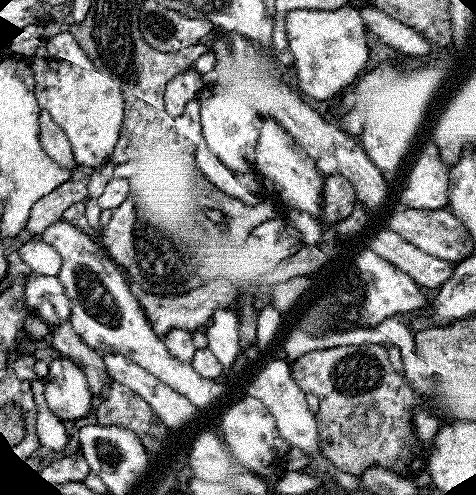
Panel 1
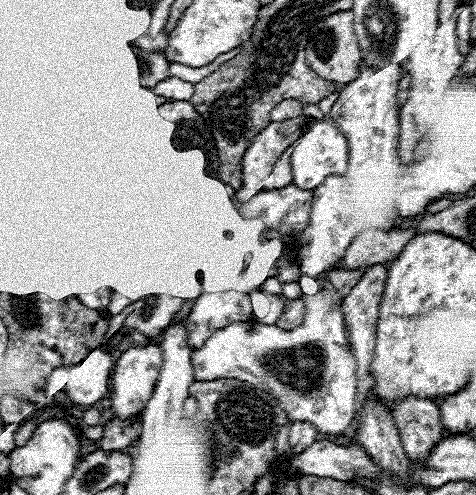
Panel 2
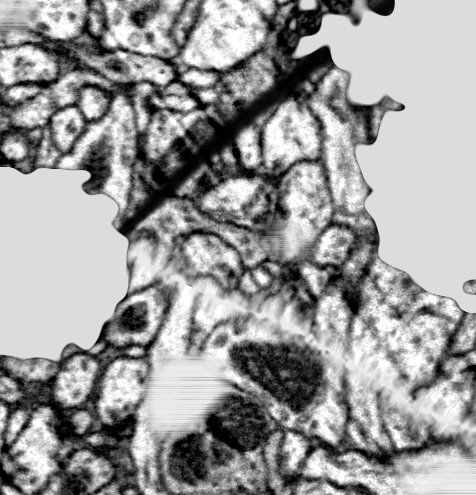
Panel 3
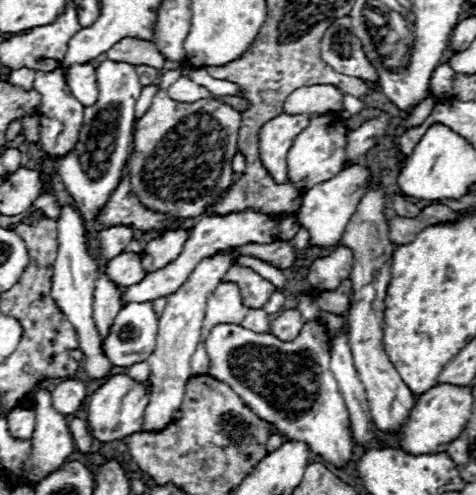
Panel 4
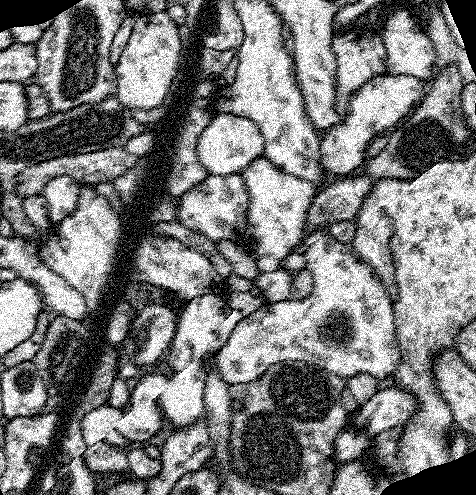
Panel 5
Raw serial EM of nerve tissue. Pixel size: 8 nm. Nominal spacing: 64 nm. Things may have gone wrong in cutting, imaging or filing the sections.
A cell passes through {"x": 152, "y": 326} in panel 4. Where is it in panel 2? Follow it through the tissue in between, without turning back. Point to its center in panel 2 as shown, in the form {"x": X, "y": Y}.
{"x": 150, "y": 314}

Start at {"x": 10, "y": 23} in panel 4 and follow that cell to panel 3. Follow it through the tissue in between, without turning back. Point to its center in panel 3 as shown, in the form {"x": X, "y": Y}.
{"x": 60, "y": 14}

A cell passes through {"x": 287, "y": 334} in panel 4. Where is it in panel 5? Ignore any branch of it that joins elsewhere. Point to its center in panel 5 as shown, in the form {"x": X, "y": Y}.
{"x": 303, "y": 286}

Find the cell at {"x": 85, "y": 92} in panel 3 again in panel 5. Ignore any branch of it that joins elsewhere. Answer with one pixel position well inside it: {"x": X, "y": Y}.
{"x": 60, "y": 194}

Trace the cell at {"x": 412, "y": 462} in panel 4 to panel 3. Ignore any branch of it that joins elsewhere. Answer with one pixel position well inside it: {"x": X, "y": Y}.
{"x": 400, "y": 480}

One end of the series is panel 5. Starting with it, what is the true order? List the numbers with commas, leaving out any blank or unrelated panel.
5, 2, 3, 1, 4

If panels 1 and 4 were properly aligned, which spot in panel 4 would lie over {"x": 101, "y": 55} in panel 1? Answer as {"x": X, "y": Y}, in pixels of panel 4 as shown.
{"x": 277, "y": 21}

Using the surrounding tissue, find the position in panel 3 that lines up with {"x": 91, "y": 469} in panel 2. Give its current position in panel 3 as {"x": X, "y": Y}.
{"x": 81, "y": 471}

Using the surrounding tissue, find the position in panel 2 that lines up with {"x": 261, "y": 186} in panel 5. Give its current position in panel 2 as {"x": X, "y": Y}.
{"x": 328, "y": 206}

